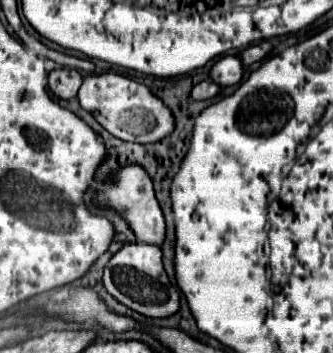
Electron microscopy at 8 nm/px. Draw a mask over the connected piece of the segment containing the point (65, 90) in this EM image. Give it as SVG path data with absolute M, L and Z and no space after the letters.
M56 68L48 74L48 88L54 96L70 100L78 94L78 88L82 84L82 74L72 68Z

